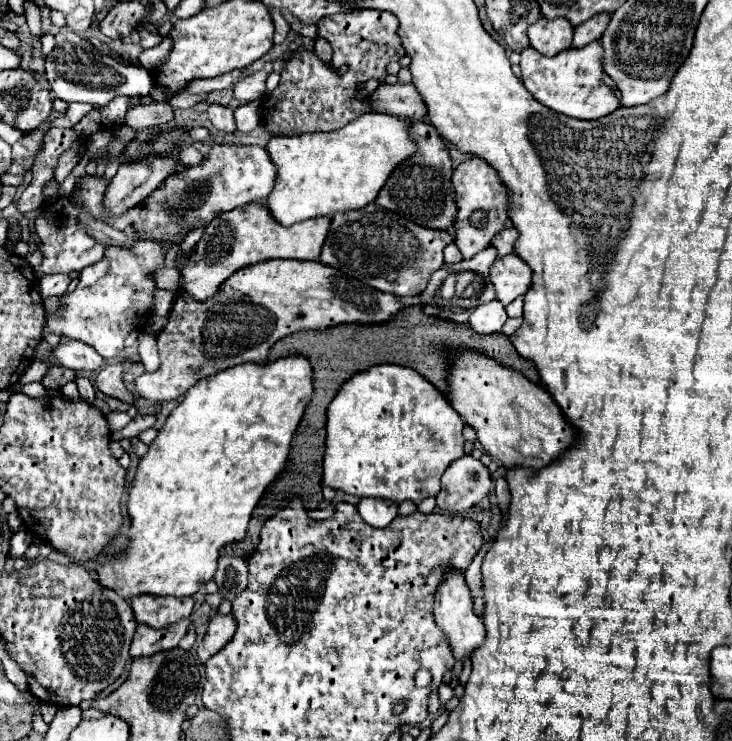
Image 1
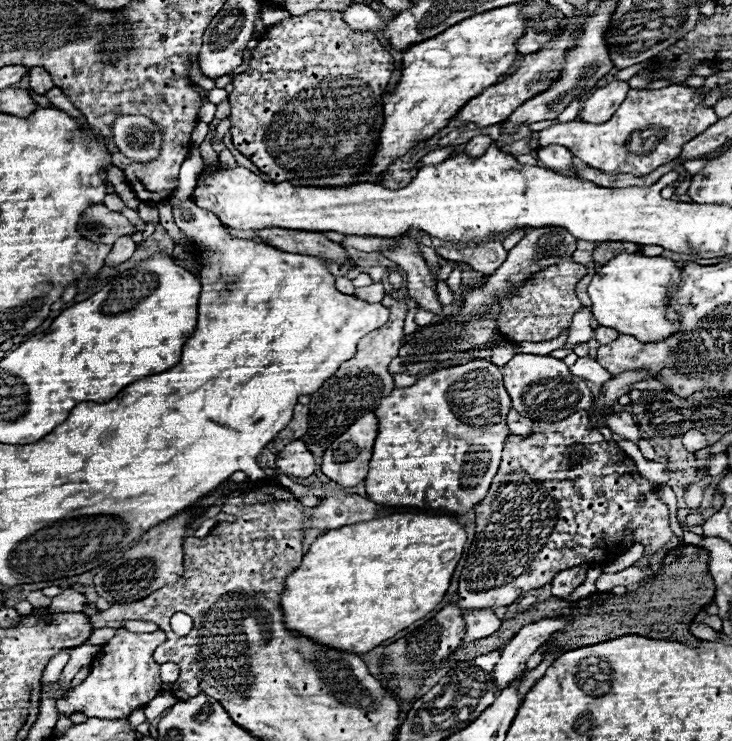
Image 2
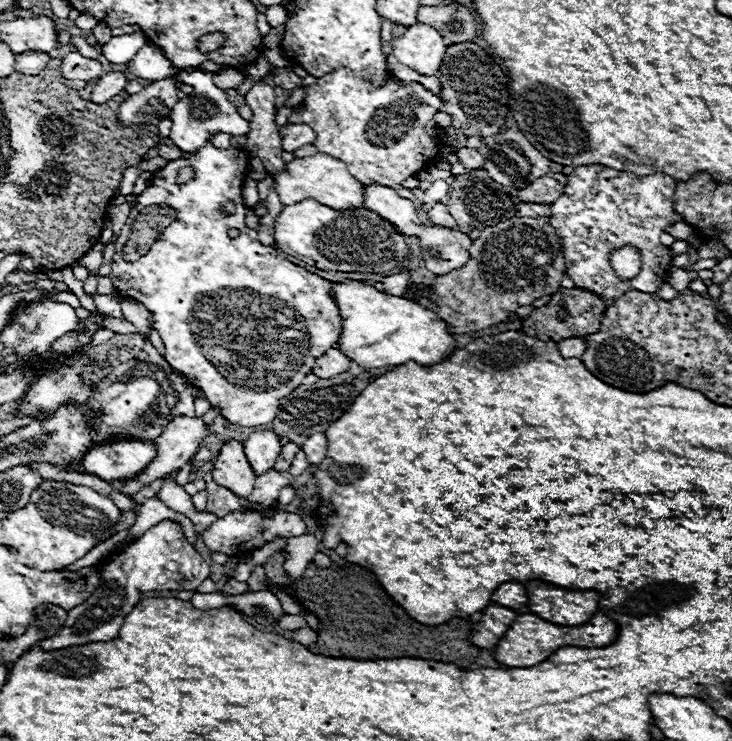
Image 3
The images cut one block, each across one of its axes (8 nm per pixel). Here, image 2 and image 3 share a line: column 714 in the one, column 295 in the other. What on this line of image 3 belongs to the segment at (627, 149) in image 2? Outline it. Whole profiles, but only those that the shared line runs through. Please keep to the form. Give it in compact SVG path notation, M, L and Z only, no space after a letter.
M340 66L334 72L318 78L316 84L306 86L302 110L290 116L288 122L308 124L316 132L316 150L342 160L358 182L380 182L384 186L396 186L426 168L428 164L432 164L440 156L444 132L436 124L440 104L440 98L418 82L400 82L390 78L384 86L376 86L364 78L354 76L352 70Z

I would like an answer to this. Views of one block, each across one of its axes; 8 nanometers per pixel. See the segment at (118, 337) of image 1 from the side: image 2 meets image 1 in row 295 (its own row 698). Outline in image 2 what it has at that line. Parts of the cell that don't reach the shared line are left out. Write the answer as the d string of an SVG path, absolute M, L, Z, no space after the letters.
M118 628L116 636L102 646L100 656L92 662L90 676L72 692L58 702L58 714L84 712L86 716L96 716L102 720L128 718L136 708L146 706L162 690L160 664L154 662L154 650L166 640L162 630L156 632L128 632Z

